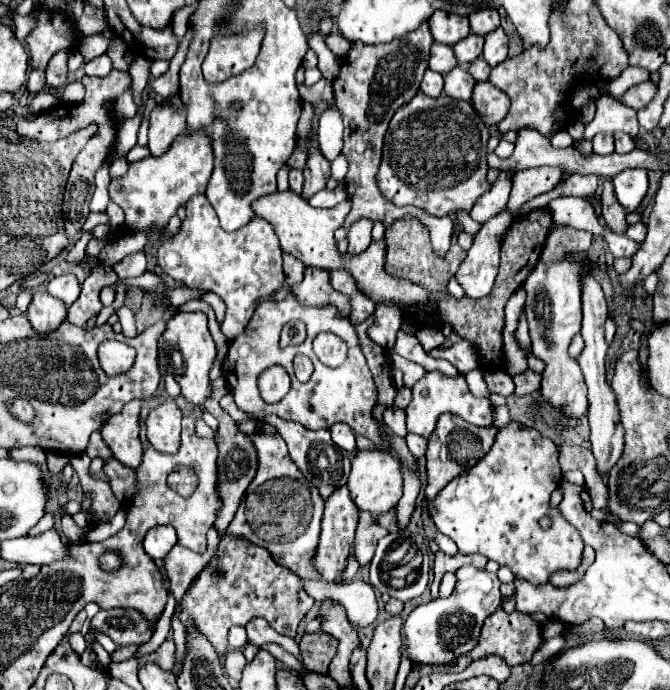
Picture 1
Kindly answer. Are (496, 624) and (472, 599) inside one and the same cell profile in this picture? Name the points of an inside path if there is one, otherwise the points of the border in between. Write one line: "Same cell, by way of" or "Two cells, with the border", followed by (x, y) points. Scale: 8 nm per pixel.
Two cells, with the border (462, 656), (471, 652), (476, 647), (483, 623), (496, 610)

